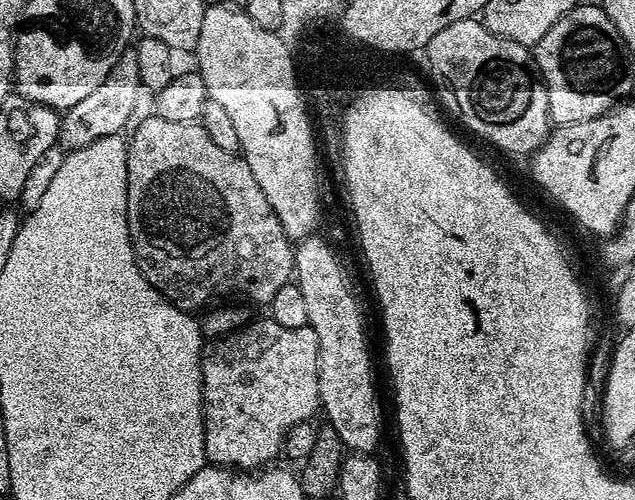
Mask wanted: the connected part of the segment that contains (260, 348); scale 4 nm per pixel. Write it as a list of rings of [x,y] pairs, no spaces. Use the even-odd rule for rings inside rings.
[[[265,319],[265,321],[249,320],[247,325],[241,325],[239,329],[228,332],[223,336],[217,336],[209,340],[204,346],[204,352],[200,354],[200,370],[202,371],[202,383],[204,384],[204,456],[211,464],[219,465],[225,469],[237,471],[256,471],[267,466],[277,456],[281,456],[284,448],[284,440],[294,427],[303,421],[312,421],[315,413],[321,408],[320,392],[318,391],[318,335],[309,325],[302,327],[282,327],[282,323]]]

